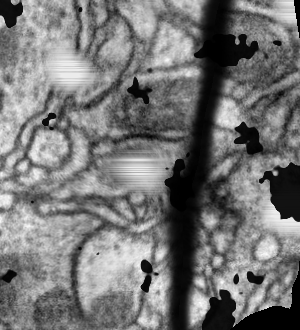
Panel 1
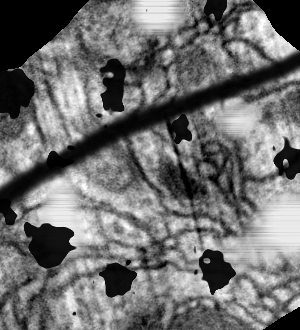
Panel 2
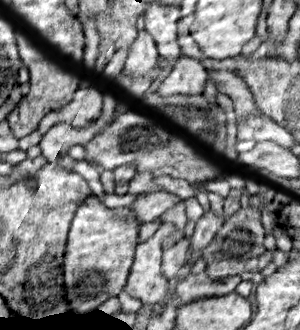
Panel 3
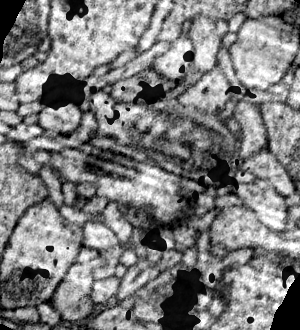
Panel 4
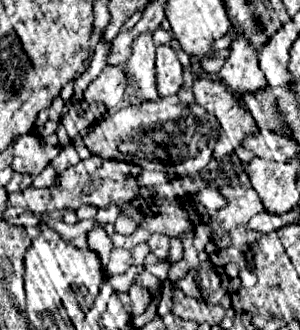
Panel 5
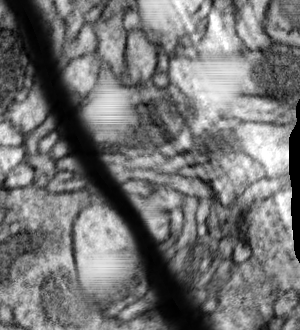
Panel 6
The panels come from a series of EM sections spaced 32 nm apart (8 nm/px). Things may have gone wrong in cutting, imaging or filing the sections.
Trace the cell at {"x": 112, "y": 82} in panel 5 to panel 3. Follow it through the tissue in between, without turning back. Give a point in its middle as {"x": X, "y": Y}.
{"x": 143, "y": 54}

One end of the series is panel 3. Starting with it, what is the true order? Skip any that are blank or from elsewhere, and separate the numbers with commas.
3, 4, 1, 2, 6, 5

